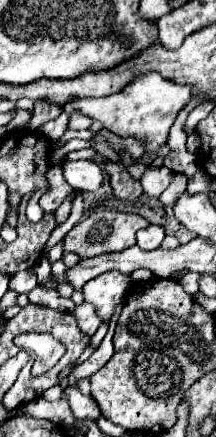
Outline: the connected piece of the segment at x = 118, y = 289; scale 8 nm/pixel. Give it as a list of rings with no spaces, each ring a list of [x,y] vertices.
[[[113,270],[105,272],[103,276],[97,276],[95,280],[89,280],[81,290],[85,302],[95,306],[95,312],[101,318],[101,322],[109,322],[129,288],[131,280],[121,272]]]

